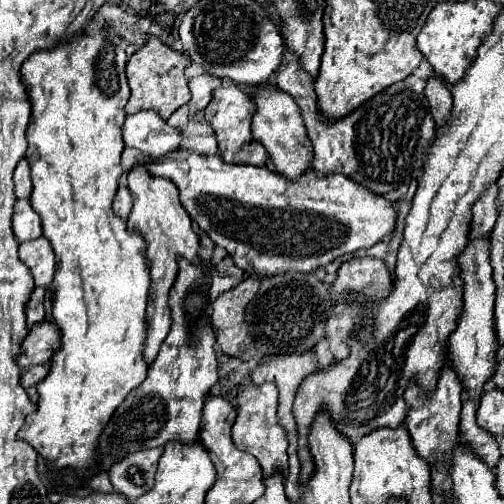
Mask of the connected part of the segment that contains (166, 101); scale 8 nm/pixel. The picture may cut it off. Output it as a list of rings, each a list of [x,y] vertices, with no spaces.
[[[148,36],[146,44],[138,48],[126,62],[126,78],[130,86],[130,102],[126,104],[126,114],[136,114],[140,110],[156,110],[162,118],[170,118],[174,110],[190,102],[188,78],[184,76],[184,66],[188,64],[188,56],[172,50],[162,44],[156,36]]]

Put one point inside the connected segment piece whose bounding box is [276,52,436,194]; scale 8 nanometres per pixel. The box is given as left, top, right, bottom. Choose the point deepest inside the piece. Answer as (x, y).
(381, 144)

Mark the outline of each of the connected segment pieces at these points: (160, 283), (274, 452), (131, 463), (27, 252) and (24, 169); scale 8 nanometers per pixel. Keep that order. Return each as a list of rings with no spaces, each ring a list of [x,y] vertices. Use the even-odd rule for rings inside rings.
[[[144,164],[132,166],[128,172],[128,188],[134,198],[132,212],[128,216],[128,228],[140,232],[146,238],[148,244],[148,258],[152,264],[150,276],[152,276],[152,286],[150,286],[150,300],[148,300],[148,342],[144,350],[144,360],[152,364],[152,360],[158,354],[160,344],[164,342],[168,330],[170,330],[170,308],[168,308],[168,294],[170,288],[174,286],[176,274],[178,274],[178,264],[176,258],[184,256],[190,262],[198,260],[198,236],[192,228],[192,220],[182,208],[178,200],[178,190],[176,184],[172,184],[170,178],[160,178],[150,174],[150,170]]]
[[[250,382],[242,386],[238,392],[238,416],[232,428],[232,442],[260,462],[264,478],[270,478],[274,472],[282,472],[284,478],[288,476],[288,456],[286,456],[288,438],[284,426],[280,426],[276,418],[276,408],[278,408],[278,388],[272,382],[266,382],[262,386],[254,386]]]
[[[142,448],[116,462],[108,472],[114,490],[122,492],[130,500],[136,500],[152,490],[160,454],[162,448]]]
[[[44,236],[32,242],[22,242],[20,260],[28,264],[36,286],[48,286],[54,280],[56,256],[52,254],[52,244]]]
[[[22,158],[14,172],[14,186],[16,186],[16,198],[30,198],[32,194],[32,178],[30,178],[30,166],[28,160]]]

